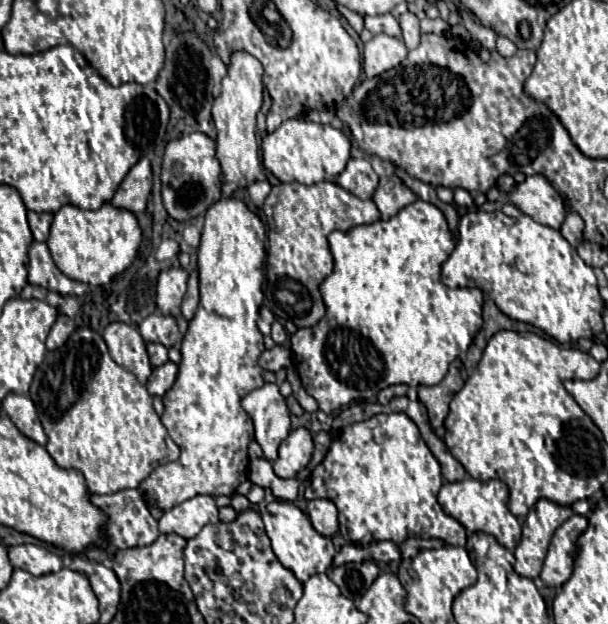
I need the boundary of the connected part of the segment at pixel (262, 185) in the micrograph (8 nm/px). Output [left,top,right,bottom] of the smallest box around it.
[249,181,271,209]

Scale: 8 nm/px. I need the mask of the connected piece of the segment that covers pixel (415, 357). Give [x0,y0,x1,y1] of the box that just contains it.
[291,199,483,413]

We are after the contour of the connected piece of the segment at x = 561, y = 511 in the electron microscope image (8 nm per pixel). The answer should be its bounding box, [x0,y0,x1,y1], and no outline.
[515,499,590,579]

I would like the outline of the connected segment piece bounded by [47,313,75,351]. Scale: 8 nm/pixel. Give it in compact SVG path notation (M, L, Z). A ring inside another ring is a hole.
M59 313L57 321L53 323L53 327L51 327L51 331L49 331L49 337L47 337L47 349L53 351L55 347L61 347L61 345L69 339L71 331L75 331L73 319L69 319L67 315Z

